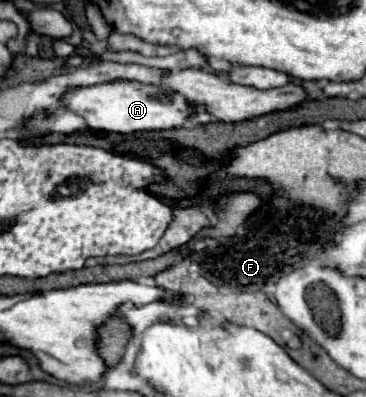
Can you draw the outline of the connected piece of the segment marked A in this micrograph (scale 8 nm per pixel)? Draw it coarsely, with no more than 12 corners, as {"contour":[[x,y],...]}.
{"contour":[[138,81],[72,87],[62,105],[90,129],[182,127],[198,111]]}

